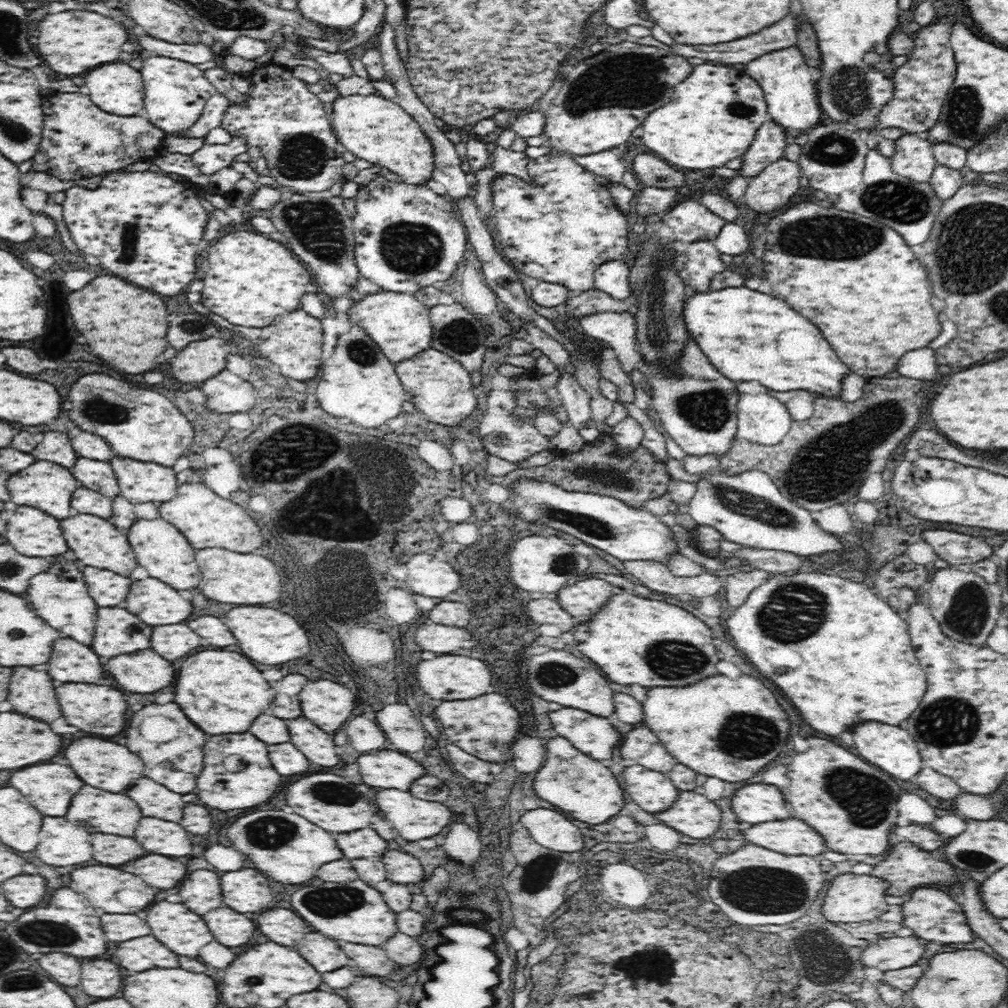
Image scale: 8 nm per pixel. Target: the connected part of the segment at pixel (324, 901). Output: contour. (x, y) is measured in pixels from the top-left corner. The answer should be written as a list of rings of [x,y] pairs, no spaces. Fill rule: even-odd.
[[[312,878],[308,884],[310,886],[302,886],[300,890],[296,890],[290,896],[290,902],[292,910],[296,910],[296,914],[302,916],[320,934],[354,944],[382,946],[390,936],[398,932],[394,910],[386,906],[386,898],[382,896],[382,892],[370,888],[366,882],[356,880],[346,884],[334,884]]]

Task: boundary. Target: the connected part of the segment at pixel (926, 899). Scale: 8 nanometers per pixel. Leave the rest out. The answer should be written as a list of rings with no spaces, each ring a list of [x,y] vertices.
[[[916,888],[912,894],[908,894],[906,902],[902,904],[902,916],[904,916],[904,926],[914,930],[914,936],[922,938],[924,942],[938,942],[938,944],[956,944],[956,942],[972,942],[976,938],[974,930],[968,924],[968,918],[964,914],[964,906],[956,904],[954,898],[950,898],[942,890],[934,888]]]

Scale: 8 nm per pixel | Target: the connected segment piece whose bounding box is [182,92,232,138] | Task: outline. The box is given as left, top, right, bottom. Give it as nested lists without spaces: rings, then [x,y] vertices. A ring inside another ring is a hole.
[[[216,92],[206,102],[206,106],[202,110],[202,116],[194,122],[194,126],[190,126],[190,130],[182,138],[206,138],[212,130],[216,130],[216,128],[222,126],[222,118],[224,118],[224,114],[226,114],[226,110],[228,110],[230,104],[232,102],[230,102],[228,96]]]

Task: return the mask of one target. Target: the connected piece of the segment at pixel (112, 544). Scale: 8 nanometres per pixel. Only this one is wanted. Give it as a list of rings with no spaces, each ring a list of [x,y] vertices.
[[[78,514],[78,516],[62,520],[62,532],[70,546],[70,552],[74,552],[76,558],[82,560],[86,566],[94,566],[100,570],[112,570],[126,578],[132,576],[136,568],[140,566],[126,532],[122,532],[118,526],[114,526],[106,518],[100,518],[94,514]]]

